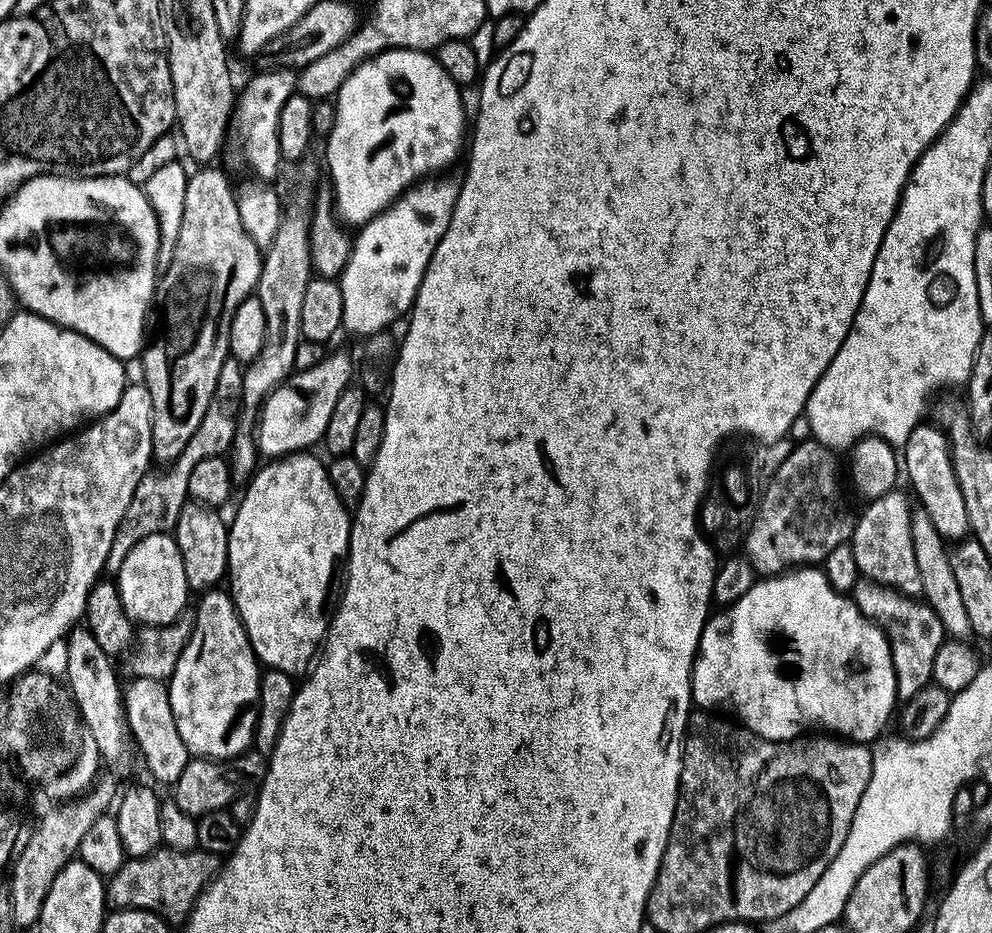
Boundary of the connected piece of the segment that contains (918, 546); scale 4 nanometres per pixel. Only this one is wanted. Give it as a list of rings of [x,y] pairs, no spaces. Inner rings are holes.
[[[917,507],[912,513],[910,522],[910,538],[914,542],[914,562],[918,562],[918,578],[922,578],[922,599],[929,604],[942,618],[942,626],[945,633],[953,640],[967,641],[972,636],[970,617],[966,615],[966,609],[962,603],[962,594],[958,591],[958,581],[950,570],[948,553],[949,545],[944,536],[934,530],[934,522],[930,522],[930,514],[926,510]]]

